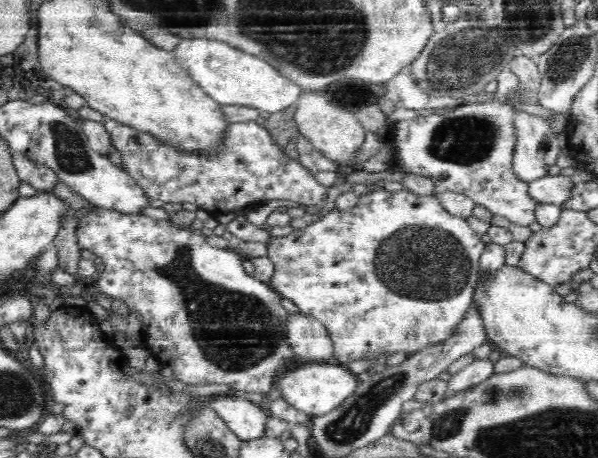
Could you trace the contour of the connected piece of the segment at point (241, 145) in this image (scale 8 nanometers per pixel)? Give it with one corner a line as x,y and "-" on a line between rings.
106,118
104,126
112,146
121,154
121,168
127,171
151,200
194,202
212,214
242,210
243,214
269,202
319,205
329,188
322,186
307,167
293,160
285,148
274,140
271,132
256,121
233,123
225,148
219,158
203,158
179,153
159,145
144,134
116,120

